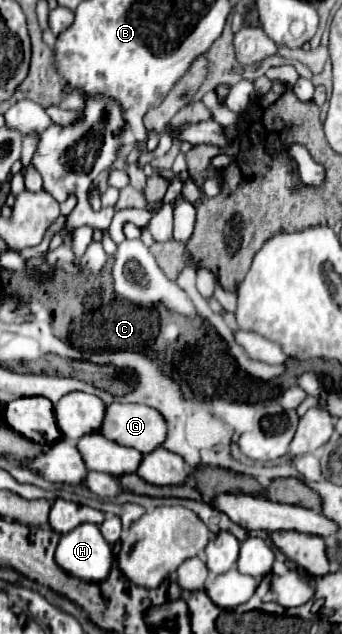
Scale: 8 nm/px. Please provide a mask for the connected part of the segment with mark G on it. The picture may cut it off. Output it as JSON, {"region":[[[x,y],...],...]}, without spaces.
{"region":[[[110,403],[106,405],[100,435],[110,441],[118,441],[124,447],[148,453],[160,447],[166,439],[166,421],[156,409],[146,405]]]}

